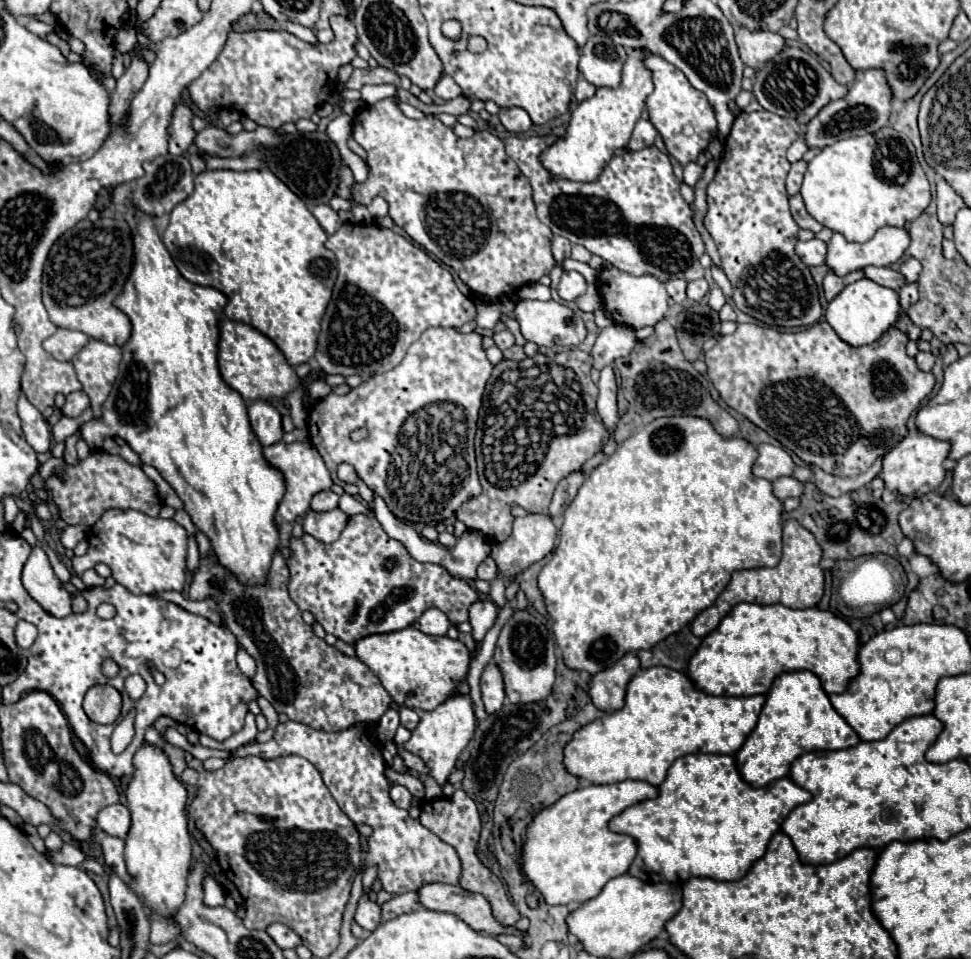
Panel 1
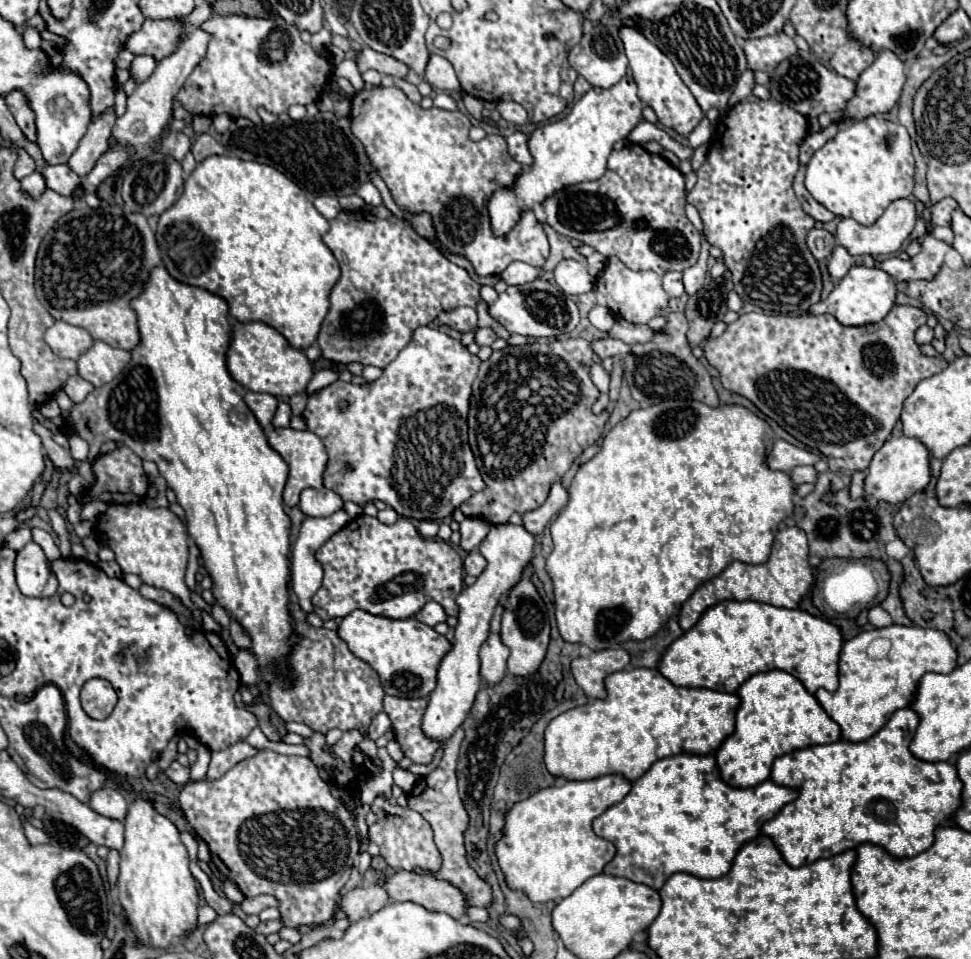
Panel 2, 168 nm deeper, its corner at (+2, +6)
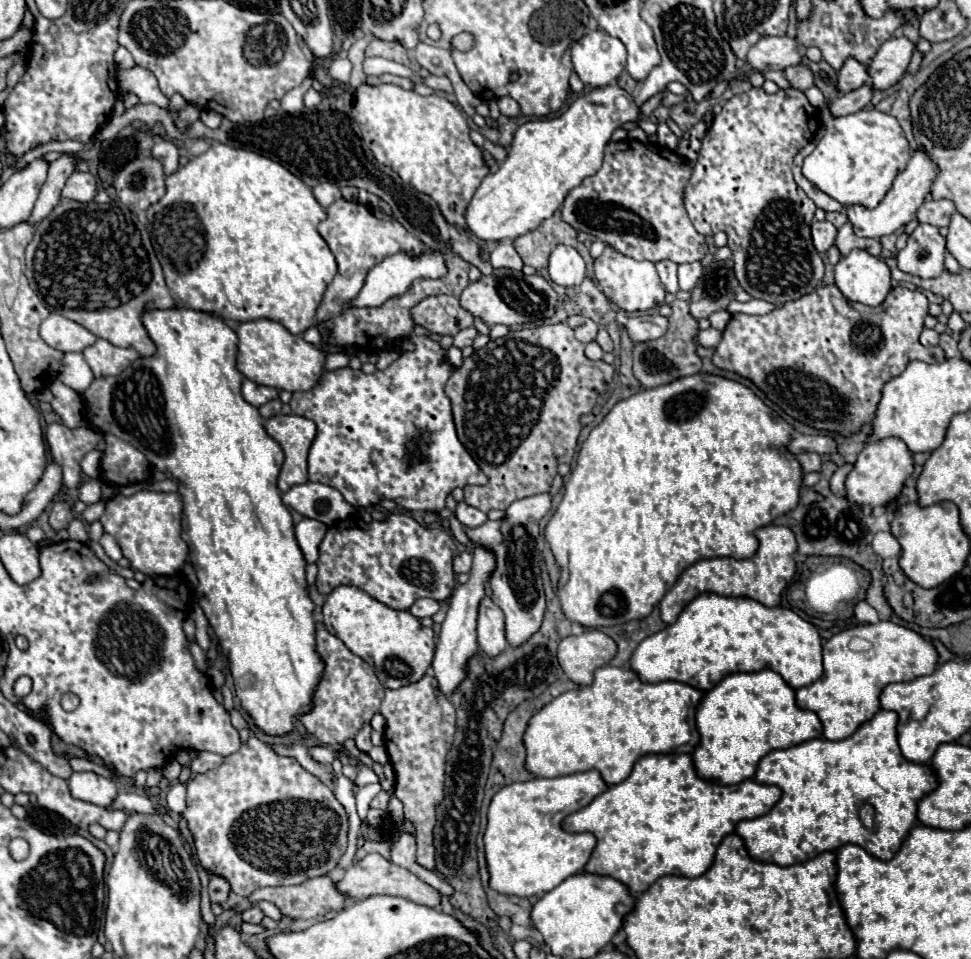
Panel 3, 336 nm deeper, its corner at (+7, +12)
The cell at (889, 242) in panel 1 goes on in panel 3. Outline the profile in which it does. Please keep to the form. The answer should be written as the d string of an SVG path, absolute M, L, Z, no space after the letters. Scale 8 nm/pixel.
M918 148L910 162L908 162L908 168L896 176L892 188L888 190L888 194L884 196L884 200L876 206L876 208L864 208L860 204L852 204L848 206L848 220L852 222L854 226L854 232L858 236L864 236L864 238L882 238L882 236L888 236L892 234L894 230L898 230L900 226L908 224L910 220L916 218L916 210L922 206L926 194L930 192L930 186L932 182L936 180L938 176L938 168L936 164L932 162L932 158L924 152L924 148Z

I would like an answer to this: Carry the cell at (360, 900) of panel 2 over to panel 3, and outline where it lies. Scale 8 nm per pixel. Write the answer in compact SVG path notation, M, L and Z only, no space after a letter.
M318 876L296 886L258 888L250 896L250 902L260 900L274 902L282 916L290 920L314 920L316 916L324 916L330 908L342 910L346 904L346 896L334 888L330 876Z

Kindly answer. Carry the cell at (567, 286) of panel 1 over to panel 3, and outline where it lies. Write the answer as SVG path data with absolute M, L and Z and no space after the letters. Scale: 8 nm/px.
M556 246L550 254L548 264L550 280L558 286L578 286L586 278L586 264L572 246Z

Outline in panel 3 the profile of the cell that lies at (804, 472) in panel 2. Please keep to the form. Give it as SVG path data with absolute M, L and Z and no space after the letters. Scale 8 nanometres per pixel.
M802 452L802 454L798 454L798 460L800 460L804 472L818 472L822 466L822 458L816 452Z

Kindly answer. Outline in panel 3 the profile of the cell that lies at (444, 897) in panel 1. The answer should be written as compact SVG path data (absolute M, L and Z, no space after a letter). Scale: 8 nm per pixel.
M368 854L360 862L352 864L344 872L344 878L336 882L336 888L348 900L364 900L364 898L374 896L374 894L388 894L388 896L400 896L400 898L406 898L406 900L412 900L416 904L424 904L424 906L430 906L430 908L438 908L440 906L440 892L438 890L434 890L432 886L428 886L426 882L416 878L406 868L400 868L400 866L392 864L390 860L386 860L380 854Z

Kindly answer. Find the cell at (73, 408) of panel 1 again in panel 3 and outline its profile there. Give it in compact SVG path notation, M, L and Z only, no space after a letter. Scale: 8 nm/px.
M72 352L72 354L64 354L64 360L58 372L58 380L70 386L72 390L76 390L78 394L82 394L92 384L94 374L88 368L84 356L80 352Z

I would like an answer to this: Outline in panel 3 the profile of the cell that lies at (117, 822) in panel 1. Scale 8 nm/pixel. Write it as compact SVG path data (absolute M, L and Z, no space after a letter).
M72 772L68 780L68 788L74 798L96 804L96 806L104 806L104 808L118 794L114 780L98 776L94 772Z

